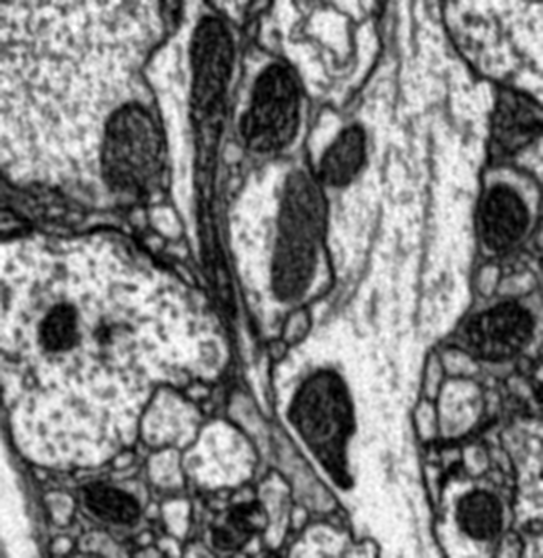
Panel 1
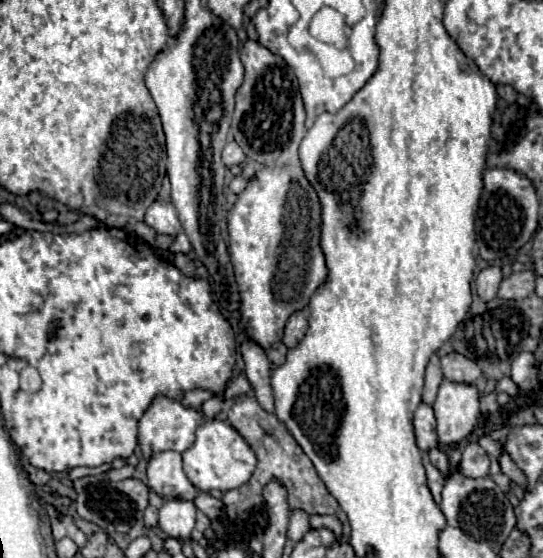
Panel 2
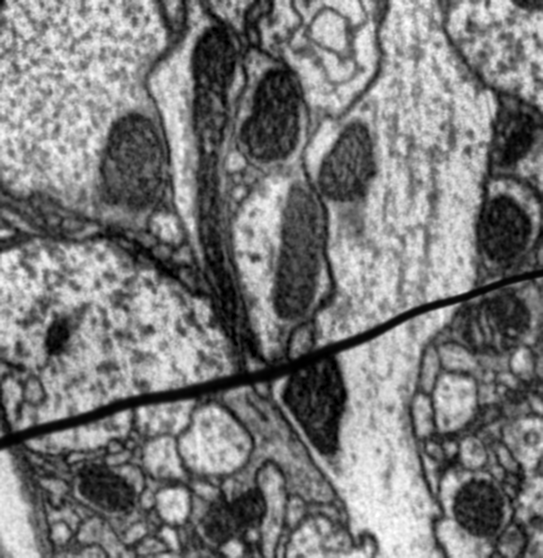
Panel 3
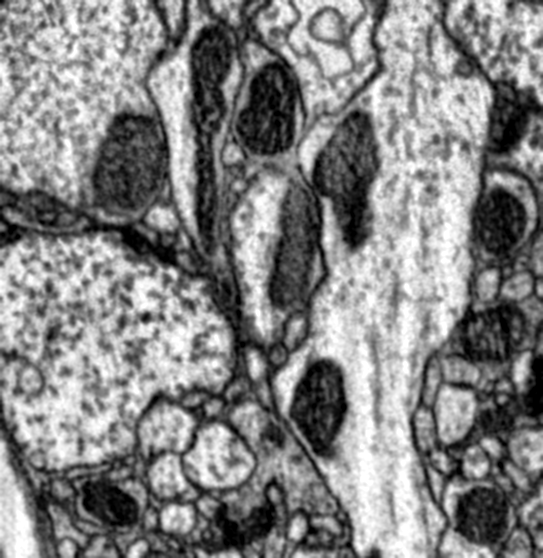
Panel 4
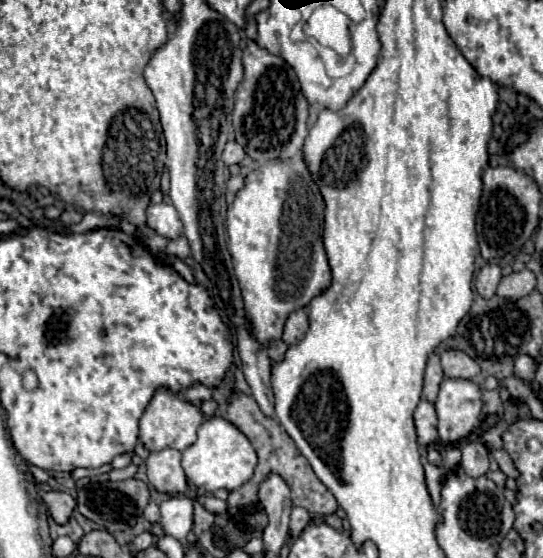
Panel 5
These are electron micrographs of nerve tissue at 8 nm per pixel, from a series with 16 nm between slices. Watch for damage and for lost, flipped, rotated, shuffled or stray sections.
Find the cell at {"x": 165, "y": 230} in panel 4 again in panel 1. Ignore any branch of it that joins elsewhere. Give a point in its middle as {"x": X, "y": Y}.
{"x": 164, "y": 220}

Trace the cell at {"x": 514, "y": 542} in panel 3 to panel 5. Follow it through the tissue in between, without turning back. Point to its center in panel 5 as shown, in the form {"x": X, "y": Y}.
{"x": 511, "y": 551}

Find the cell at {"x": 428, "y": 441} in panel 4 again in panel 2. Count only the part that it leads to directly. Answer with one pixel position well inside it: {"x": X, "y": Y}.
{"x": 425, "y": 421}

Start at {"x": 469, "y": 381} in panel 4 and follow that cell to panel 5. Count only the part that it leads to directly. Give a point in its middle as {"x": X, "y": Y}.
{"x": 456, "y": 365}

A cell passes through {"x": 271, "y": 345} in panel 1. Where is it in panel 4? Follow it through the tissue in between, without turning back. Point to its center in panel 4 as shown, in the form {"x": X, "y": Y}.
{"x": 278, "y": 355}

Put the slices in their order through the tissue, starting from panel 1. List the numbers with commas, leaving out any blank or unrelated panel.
1, 5, 3, 2, 4

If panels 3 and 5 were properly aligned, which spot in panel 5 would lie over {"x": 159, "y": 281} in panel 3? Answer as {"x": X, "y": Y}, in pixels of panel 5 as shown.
{"x": 156, "y": 271}

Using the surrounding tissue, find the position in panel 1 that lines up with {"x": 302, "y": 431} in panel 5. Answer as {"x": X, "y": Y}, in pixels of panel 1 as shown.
{"x": 302, "y": 431}

